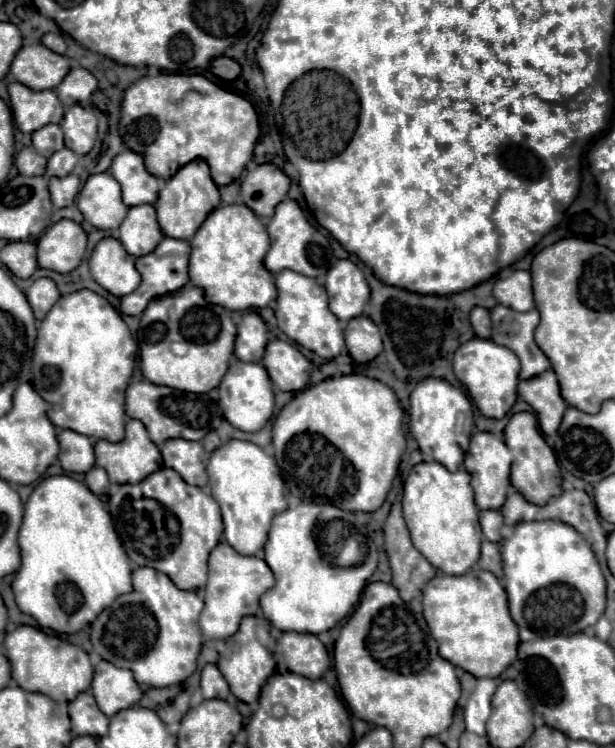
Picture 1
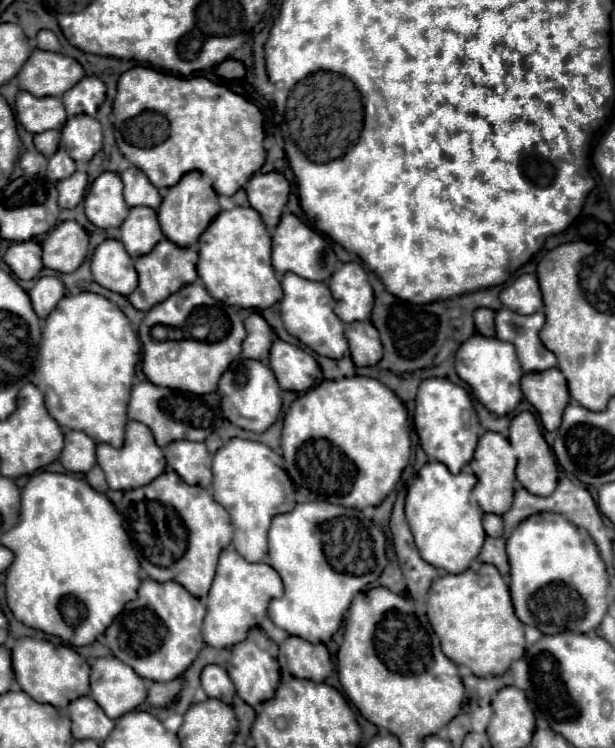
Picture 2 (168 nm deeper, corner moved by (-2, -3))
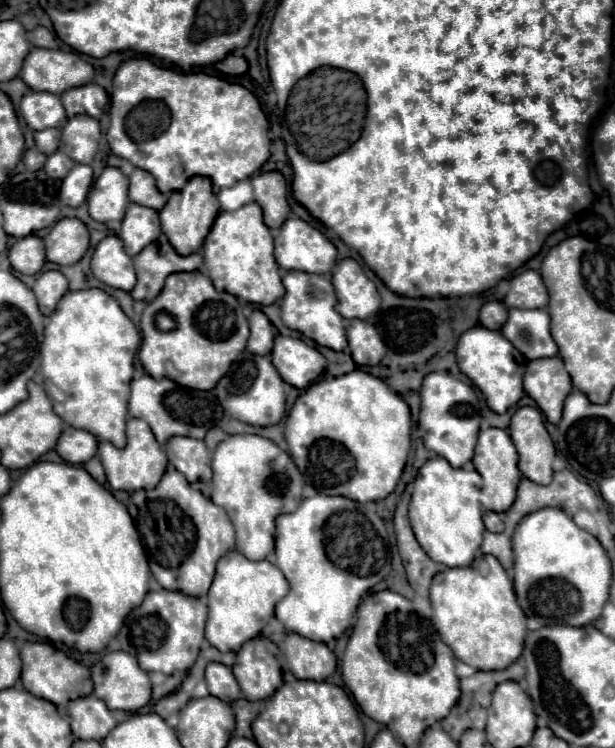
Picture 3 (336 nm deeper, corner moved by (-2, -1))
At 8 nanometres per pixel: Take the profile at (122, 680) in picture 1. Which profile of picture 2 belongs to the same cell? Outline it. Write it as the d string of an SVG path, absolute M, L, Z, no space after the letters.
M114 656L98 658L92 664L90 686L92 698L114 720L146 700L144 680L130 666Z

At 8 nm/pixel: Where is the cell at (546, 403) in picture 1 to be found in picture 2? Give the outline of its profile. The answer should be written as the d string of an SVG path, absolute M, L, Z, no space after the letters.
M558 368L524 374L522 392L524 392L524 398L540 414L542 426L546 430L558 430L564 408L570 402L570 392L568 392L564 374Z

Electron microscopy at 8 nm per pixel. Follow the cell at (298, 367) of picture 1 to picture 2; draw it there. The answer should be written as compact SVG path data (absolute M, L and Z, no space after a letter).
M274 340L270 350L270 368L278 384L284 390L294 392L306 392L322 376L322 370L312 354L284 340Z

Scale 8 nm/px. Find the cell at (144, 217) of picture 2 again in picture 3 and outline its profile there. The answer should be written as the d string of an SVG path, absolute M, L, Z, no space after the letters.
M130 204L120 230L120 240L124 242L128 256L136 256L146 244L154 242L158 236L160 236L158 212L146 206Z

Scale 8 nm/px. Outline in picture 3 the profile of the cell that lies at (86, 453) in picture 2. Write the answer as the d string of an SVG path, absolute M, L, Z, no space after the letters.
M68 426L58 440L56 452L68 464L86 464L90 458L96 456L98 440L88 430Z

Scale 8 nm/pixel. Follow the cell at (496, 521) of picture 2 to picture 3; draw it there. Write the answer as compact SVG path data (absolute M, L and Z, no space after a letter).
M484 512L482 520L486 524L486 530L490 530L490 532L502 532L504 530L504 524L496 512Z

